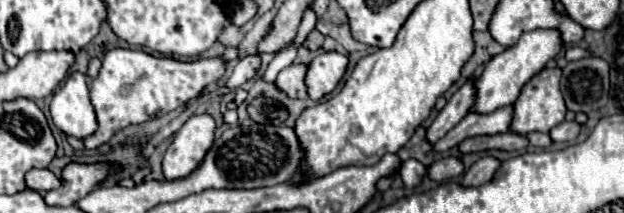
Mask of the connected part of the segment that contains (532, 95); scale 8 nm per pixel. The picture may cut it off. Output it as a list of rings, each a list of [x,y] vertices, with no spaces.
[[[541,69],[537,75],[533,75],[527,85],[521,89],[521,95],[513,103],[513,119],[511,119],[511,131],[519,135],[527,135],[533,131],[549,133],[553,127],[565,121],[565,101],[559,89],[559,79],[561,79],[561,69]]]

